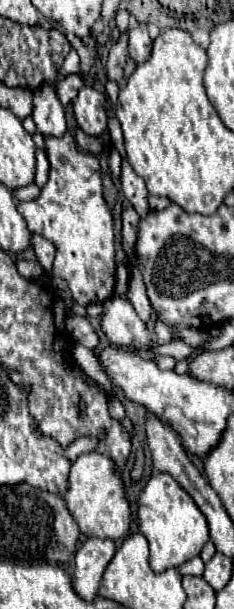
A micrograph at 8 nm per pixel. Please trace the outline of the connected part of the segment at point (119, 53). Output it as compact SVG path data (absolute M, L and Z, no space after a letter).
M122 33L120 41L114 43L112 49L110 49L110 57L108 57L108 63L106 63L106 79L108 81L120 83L124 79L122 65L126 61L126 55L128 55L128 35Z

